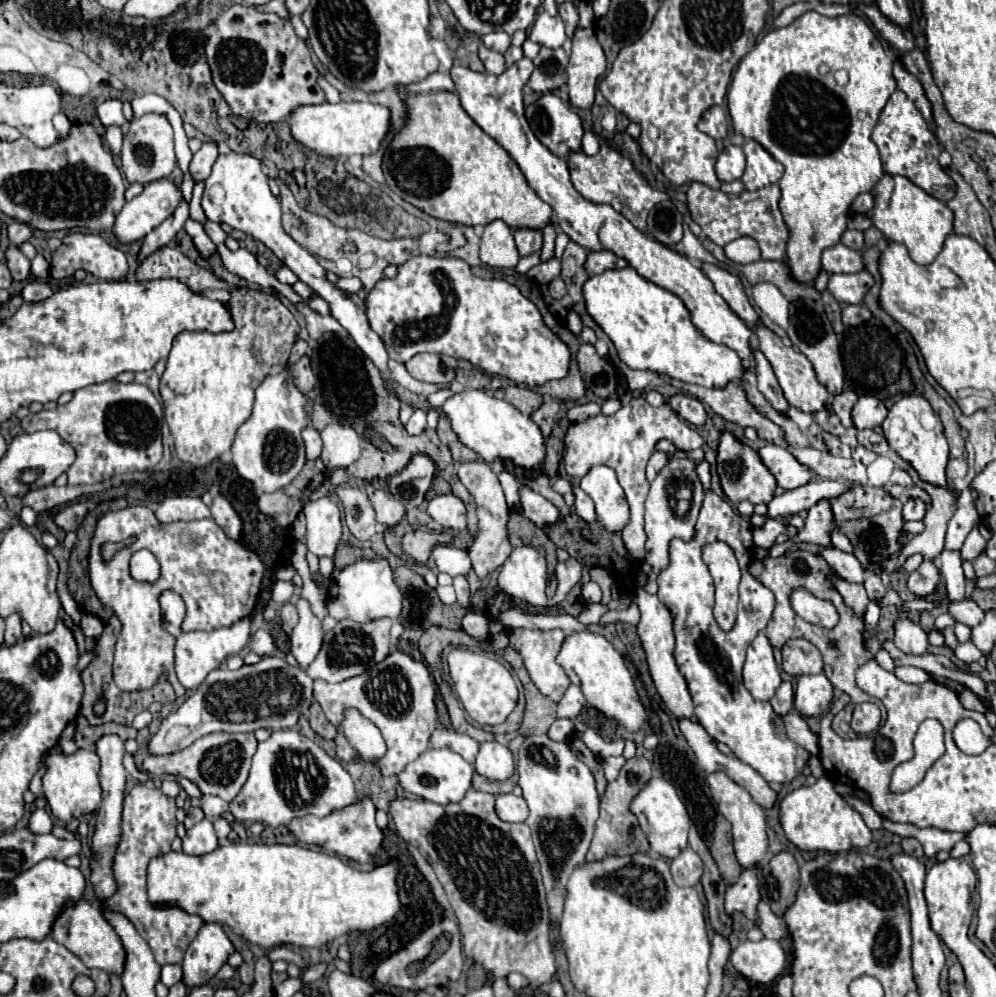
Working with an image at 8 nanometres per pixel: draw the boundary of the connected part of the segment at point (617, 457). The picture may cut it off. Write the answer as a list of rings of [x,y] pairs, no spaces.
[[[642,396],[630,400],[630,404],[622,406],[612,416],[598,414],[594,418],[586,418],[584,422],[570,424],[564,438],[564,444],[566,444],[564,468],[570,478],[582,478],[586,476],[586,472],[590,472],[592,466],[600,466],[600,464],[610,466],[618,474],[620,486],[624,488],[624,494],[632,512],[630,524],[622,532],[622,540],[630,556],[638,562],[642,562],[646,556],[646,550],[644,550],[644,544],[646,544],[644,500],[648,494],[646,464],[648,464],[648,458],[656,452],[658,440],[670,440],[676,448],[682,448],[682,450],[694,450],[702,446],[700,434],[688,428],[688,424],[684,424],[668,404],[654,408]]]

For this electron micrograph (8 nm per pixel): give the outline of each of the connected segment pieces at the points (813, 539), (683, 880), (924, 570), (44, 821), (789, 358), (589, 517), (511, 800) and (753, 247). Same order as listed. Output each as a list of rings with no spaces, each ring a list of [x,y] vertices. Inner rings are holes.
[[[822,500],[822,504],[814,504],[814,508],[808,510],[806,526],[794,538],[790,538],[790,542],[810,542],[816,544],[820,550],[830,548],[832,546],[830,534],[834,530],[836,530],[836,522],[830,510],[830,502]]]
[[[686,848],[670,862],[670,872],[678,886],[694,886],[702,876],[702,860],[692,848]]]
[[[924,560],[908,576],[908,590],[918,598],[926,598],[926,596],[936,594],[940,584],[942,584],[942,576],[940,576],[940,568],[934,560]]]
[[[38,808],[36,812],[32,812],[28,828],[30,828],[34,834],[48,834],[48,832],[52,830],[52,818],[50,818],[50,814],[48,814],[46,810],[40,810],[40,808]]]
[[[758,324],[758,326],[754,328],[754,332],[756,332],[756,336],[758,336],[758,348],[760,348],[760,352],[766,356],[766,360],[770,362],[770,366],[772,366],[776,378],[778,378],[778,384],[780,384],[780,388],[782,388],[782,394],[784,394],[784,398],[788,400],[788,404],[800,408],[800,410],[806,412],[806,414],[824,410],[830,394],[828,394],[826,388],[816,380],[816,374],[814,374],[814,368],[812,368],[810,360],[808,360],[802,352],[798,352],[796,348],[784,346],[782,340],[780,340],[770,328],[766,328],[764,324]]]
[[[574,486],[572,492],[576,496],[576,502],[574,502],[576,514],[586,522],[594,522],[596,520],[596,512],[594,512],[594,504],[592,504],[590,496],[586,496],[586,492],[582,492],[582,488],[578,488],[578,486]]]
[[[514,794],[496,796],[496,812],[498,812],[498,818],[504,822],[524,822],[528,816],[524,798],[518,798]]]
[[[736,238],[724,246],[726,256],[738,264],[750,264],[760,258],[760,248],[752,238]]]

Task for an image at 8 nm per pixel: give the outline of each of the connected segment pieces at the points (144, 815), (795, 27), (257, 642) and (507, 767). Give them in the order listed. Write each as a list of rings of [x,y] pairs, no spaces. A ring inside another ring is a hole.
[[[136,784],[124,798],[122,814],[122,840],[114,856],[114,876],[118,892],[106,902],[110,910],[122,912],[150,944],[154,958],[160,966],[180,964],[188,944],[204,924],[200,916],[190,916],[180,908],[154,908],[146,896],[146,866],[150,858],[170,852],[170,844],[176,838],[176,804],[174,798],[164,796],[158,788],[146,788]]]
[[[808,10],[790,26],[770,30],[740,60],[738,70],[732,76],[728,88],[728,110],[734,132],[762,144],[764,150],[784,166],[784,176],[778,182],[782,190],[780,212],[790,232],[784,262],[790,268],[790,276],[800,284],[814,286],[822,272],[822,252],[840,242],[854,198],[862,192],[870,192],[884,176],[878,148],[870,136],[882,108],[896,90],[896,80],[892,76],[894,60],[896,56],[882,48],[876,34],[858,14],[850,12],[828,18],[816,10]],[[836,70],[848,72],[848,84],[836,84]]]
[[[256,630],[250,638],[250,650],[256,652],[258,656],[270,656],[270,654],[274,654],[276,646],[274,646],[272,636],[266,630]]]
[[[484,742],[480,744],[474,768],[488,780],[508,780],[514,772],[512,752],[498,742]]]

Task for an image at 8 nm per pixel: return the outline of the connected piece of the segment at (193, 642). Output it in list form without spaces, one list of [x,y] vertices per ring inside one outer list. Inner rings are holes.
[[[242,618],[228,628],[180,634],[178,642],[176,642],[176,652],[174,652],[174,656],[176,656],[174,666],[176,666],[176,676],[178,676],[180,684],[186,690],[198,688],[204,682],[204,678],[208,676],[208,672],[214,668],[220,668],[228,656],[238,654],[248,644],[248,638],[250,638],[250,618]]]

